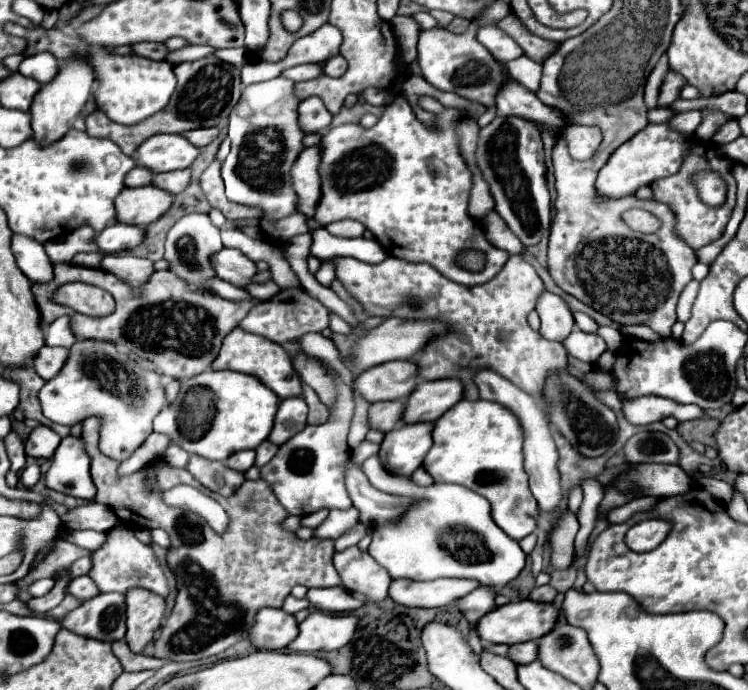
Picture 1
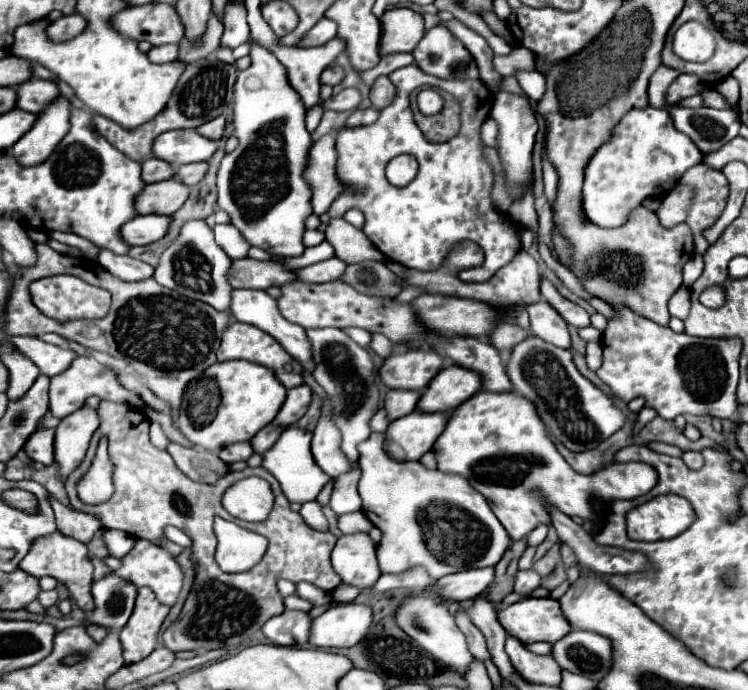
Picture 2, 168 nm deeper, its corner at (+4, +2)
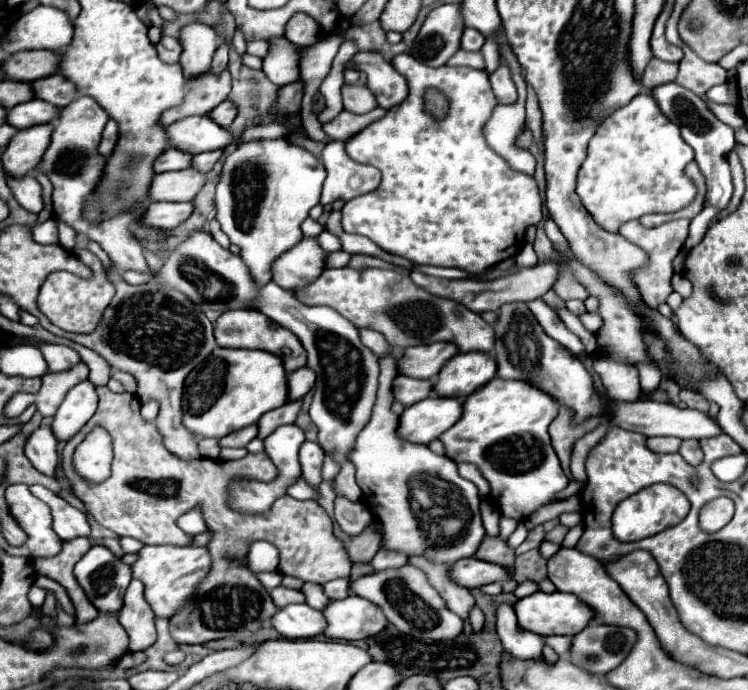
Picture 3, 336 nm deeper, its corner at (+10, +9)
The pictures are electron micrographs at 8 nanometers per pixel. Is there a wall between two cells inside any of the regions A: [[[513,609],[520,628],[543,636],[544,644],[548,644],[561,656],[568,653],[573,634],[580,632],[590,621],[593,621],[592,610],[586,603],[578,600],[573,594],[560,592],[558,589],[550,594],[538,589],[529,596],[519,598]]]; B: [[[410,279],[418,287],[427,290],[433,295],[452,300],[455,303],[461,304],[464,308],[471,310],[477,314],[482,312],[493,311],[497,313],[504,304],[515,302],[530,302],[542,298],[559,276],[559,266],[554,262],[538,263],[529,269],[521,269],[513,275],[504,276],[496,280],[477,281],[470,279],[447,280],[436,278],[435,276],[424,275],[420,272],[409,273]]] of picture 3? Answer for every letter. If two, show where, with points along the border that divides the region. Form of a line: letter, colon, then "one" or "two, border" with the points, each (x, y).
A: two, border (543, 637), (550, 634), (563, 634), (570, 637)
B: one

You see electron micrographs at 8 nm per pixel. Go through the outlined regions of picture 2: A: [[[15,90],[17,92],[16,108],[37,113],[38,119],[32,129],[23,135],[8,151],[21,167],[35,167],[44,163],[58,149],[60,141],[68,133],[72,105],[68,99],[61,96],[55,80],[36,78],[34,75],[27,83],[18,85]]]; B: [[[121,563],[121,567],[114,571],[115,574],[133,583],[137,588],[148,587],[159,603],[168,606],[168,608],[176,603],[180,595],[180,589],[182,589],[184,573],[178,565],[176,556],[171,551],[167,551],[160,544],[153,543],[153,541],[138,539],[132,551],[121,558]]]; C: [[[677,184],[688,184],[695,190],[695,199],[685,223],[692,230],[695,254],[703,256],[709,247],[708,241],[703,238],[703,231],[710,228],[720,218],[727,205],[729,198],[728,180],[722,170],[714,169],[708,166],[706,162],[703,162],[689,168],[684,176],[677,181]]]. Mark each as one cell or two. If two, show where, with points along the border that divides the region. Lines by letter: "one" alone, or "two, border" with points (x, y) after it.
A: two, border (61, 97), (58, 97), (37, 114)
B: one
C: one

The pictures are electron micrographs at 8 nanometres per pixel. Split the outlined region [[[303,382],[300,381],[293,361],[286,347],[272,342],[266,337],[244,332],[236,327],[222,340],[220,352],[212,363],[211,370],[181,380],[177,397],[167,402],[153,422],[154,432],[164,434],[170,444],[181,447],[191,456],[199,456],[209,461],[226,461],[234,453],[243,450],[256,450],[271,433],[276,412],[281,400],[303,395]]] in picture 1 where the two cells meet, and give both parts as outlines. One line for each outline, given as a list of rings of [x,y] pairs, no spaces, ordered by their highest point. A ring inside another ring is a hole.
[[[240,326],[232,329],[232,332],[228,333],[228,336],[222,340],[220,352],[214,359],[211,370],[229,370],[253,375],[268,389],[271,389],[280,400],[288,400],[303,395],[303,382],[300,381],[299,374],[296,372],[286,347],[278,345],[276,342],[266,339],[266,337],[244,332],[243,329],[240,329]]]
[[[206,370],[181,380],[177,397],[167,402],[153,422],[154,432],[164,434],[170,444],[181,447],[191,456],[199,456],[209,461],[226,461],[234,453],[243,450],[256,450],[271,433],[279,403],[275,393],[253,375],[229,370]]]

